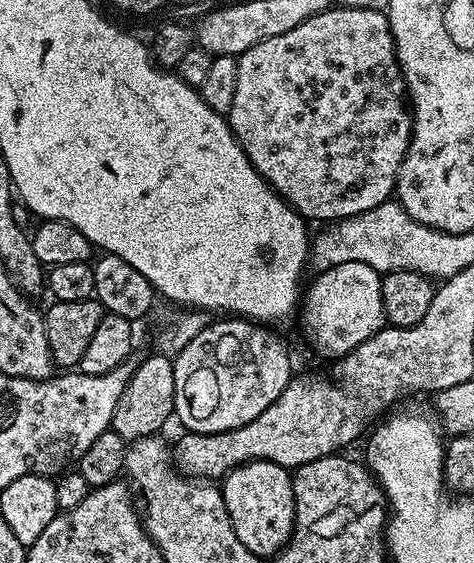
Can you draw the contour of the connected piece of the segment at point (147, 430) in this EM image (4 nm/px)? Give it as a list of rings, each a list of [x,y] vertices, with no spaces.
[[[146,357],[134,366],[134,374],[128,379],[124,387],[124,395],[120,395],[120,403],[116,403],[116,411],[112,411],[110,428],[116,435],[120,435],[133,443],[161,434],[166,420],[173,418],[174,396],[176,395],[175,376],[173,374],[174,362],[166,357]]]

